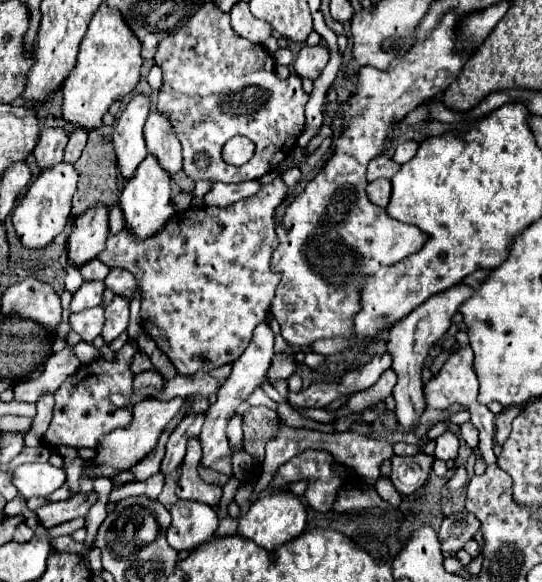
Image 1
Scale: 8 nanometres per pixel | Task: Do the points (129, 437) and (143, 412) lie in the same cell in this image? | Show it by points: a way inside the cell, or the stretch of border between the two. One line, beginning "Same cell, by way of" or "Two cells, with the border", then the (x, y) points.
Same cell, by way of (137, 425)

